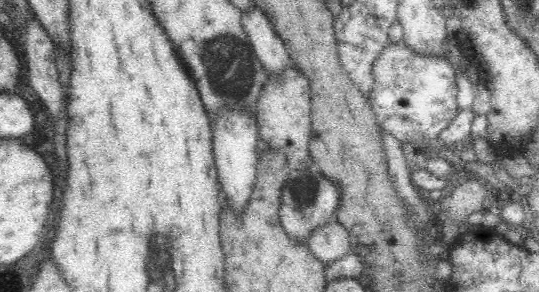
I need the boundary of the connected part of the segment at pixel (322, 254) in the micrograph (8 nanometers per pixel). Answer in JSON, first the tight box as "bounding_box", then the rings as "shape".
{"bounding_box":[307,217,350,265],"shape":[[[332,217],[323,226],[318,226],[307,237],[310,251],[324,265],[350,253],[349,231]]]}

